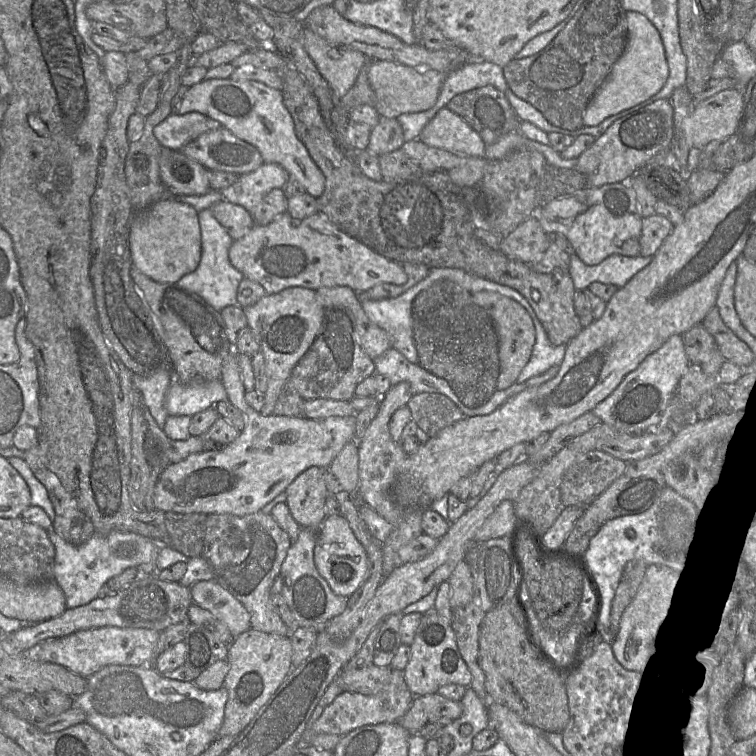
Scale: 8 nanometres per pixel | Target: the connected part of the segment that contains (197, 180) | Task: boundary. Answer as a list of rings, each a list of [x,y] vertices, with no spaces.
[[[164,148],[159,158],[159,172],[170,195],[204,195],[211,188],[208,169],[181,151]]]

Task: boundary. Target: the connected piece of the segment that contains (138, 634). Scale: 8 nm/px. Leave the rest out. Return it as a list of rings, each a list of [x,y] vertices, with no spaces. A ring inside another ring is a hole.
[[[94,628],[44,640],[28,649],[24,654],[38,662],[62,665],[73,673],[88,678],[109,665],[148,665],[157,657],[156,645],[159,635],[160,632],[145,628]]]

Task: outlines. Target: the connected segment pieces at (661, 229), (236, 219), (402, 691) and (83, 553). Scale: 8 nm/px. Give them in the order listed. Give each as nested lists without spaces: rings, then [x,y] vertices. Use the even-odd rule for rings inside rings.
[[[657,213],[643,217],[641,236],[639,239],[639,256],[653,256],[665,238],[672,232],[673,228],[674,225],[670,220]]]
[[[221,200],[210,210],[234,241],[244,237],[256,225],[252,215],[241,205]]]
[[[391,669],[389,682],[378,693],[365,695],[357,692],[342,692],[323,710],[310,728],[316,733],[345,735],[365,725],[397,722],[408,711],[413,698],[405,682],[404,672]]]
[[[53,529],[47,532],[55,547],[53,580],[65,595],[66,608],[83,606],[99,597],[103,585],[128,568],[139,567],[143,575],[152,575],[162,546],[153,539],[126,531],[112,531],[107,534],[95,532],[87,542],[79,546],[66,542]]]

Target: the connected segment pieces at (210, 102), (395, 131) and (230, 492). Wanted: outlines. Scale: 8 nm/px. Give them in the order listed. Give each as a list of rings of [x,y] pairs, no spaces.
[[[230,78],[203,80],[189,88],[180,106],[173,111],[178,115],[189,112],[199,112],[217,120],[236,137],[256,147],[265,163],[280,165],[313,197],[322,195],[325,176],[296,135],[295,124],[283,102],[281,90],[257,81],[234,81]]]
[[[381,117],[371,130],[366,149],[376,156],[381,156],[400,149],[404,142],[403,129],[397,119]]]
[[[235,346],[233,352],[228,354],[223,362],[221,380],[227,392],[227,399],[246,417],[244,430],[232,443],[222,449],[201,451],[180,462],[167,465],[154,488],[154,509],[165,513],[203,513],[206,515],[228,513],[244,516],[255,513],[277,495],[285,492],[293,480],[306,469],[312,466],[328,469],[343,447],[348,442],[355,440],[356,414],[310,419],[304,416],[293,417],[274,414],[264,416],[261,412],[254,410],[245,400],[246,389],[242,381]]]

